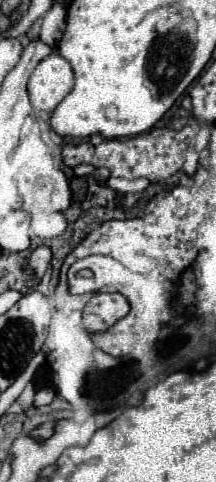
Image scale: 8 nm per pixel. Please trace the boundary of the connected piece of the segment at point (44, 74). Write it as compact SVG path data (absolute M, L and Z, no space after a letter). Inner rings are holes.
M52 52L46 60L42 60L30 76L28 94L30 102L36 110L52 112L72 90L74 74L68 60L64 60L58 52Z

